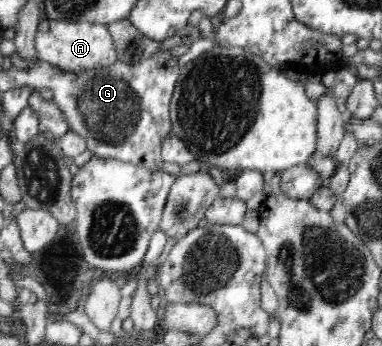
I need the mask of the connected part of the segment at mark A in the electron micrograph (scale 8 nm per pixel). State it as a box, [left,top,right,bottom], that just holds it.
[35,17,118,72]

